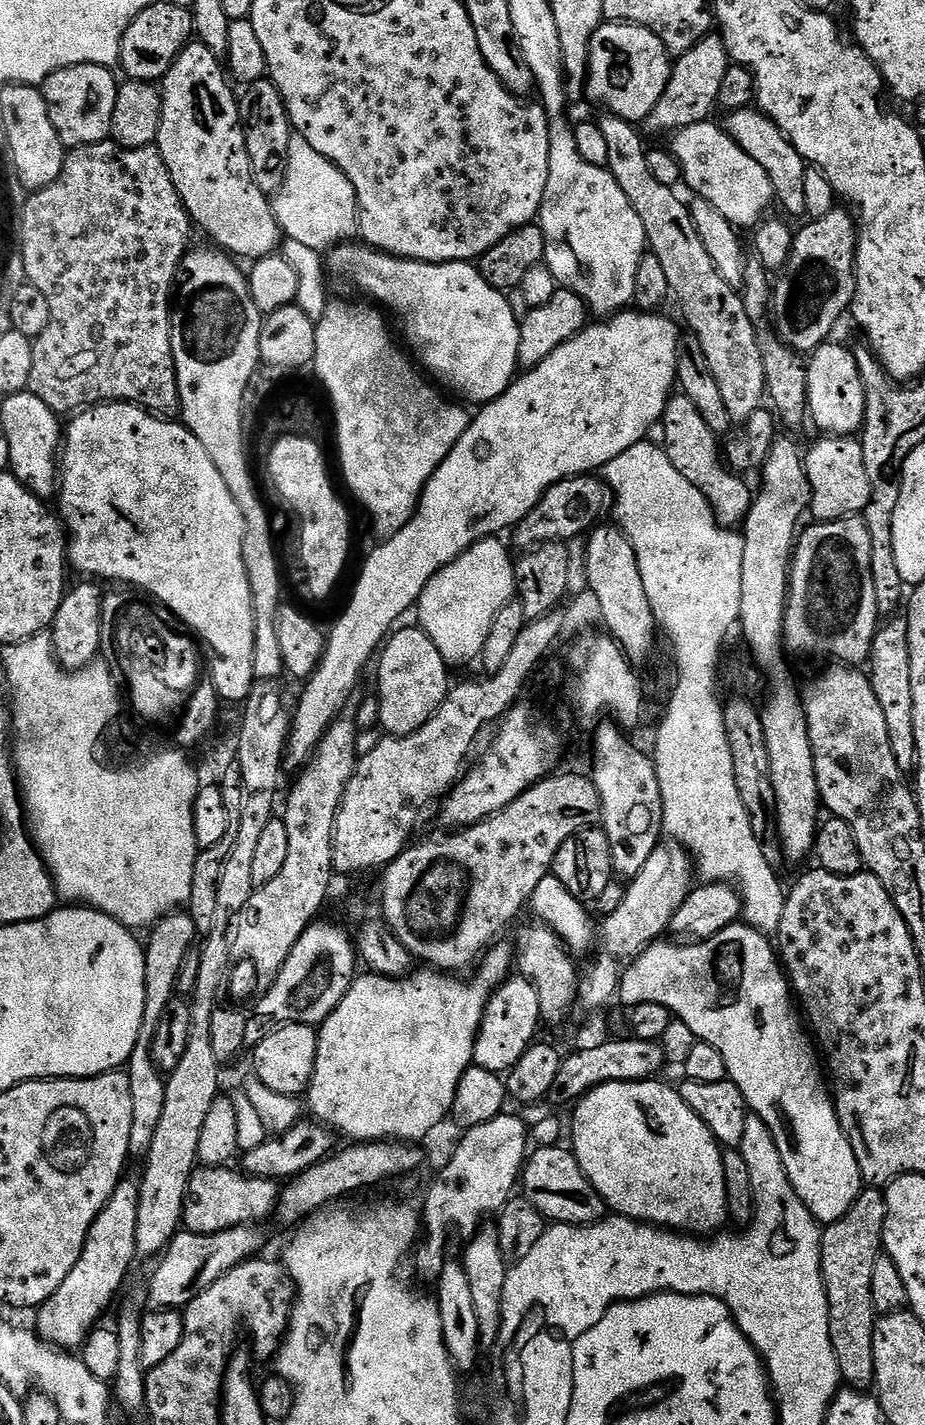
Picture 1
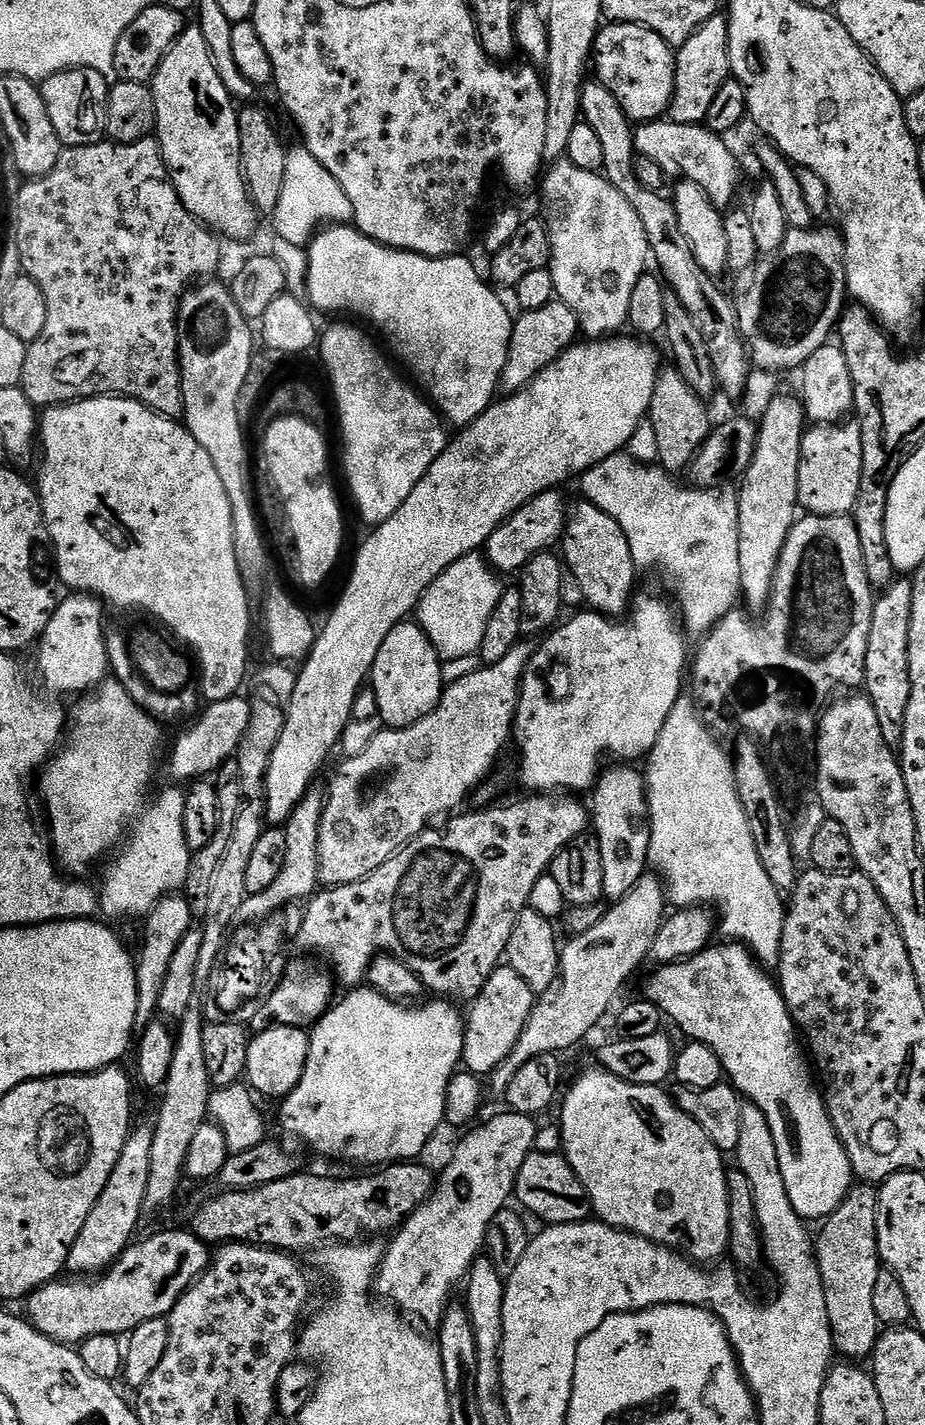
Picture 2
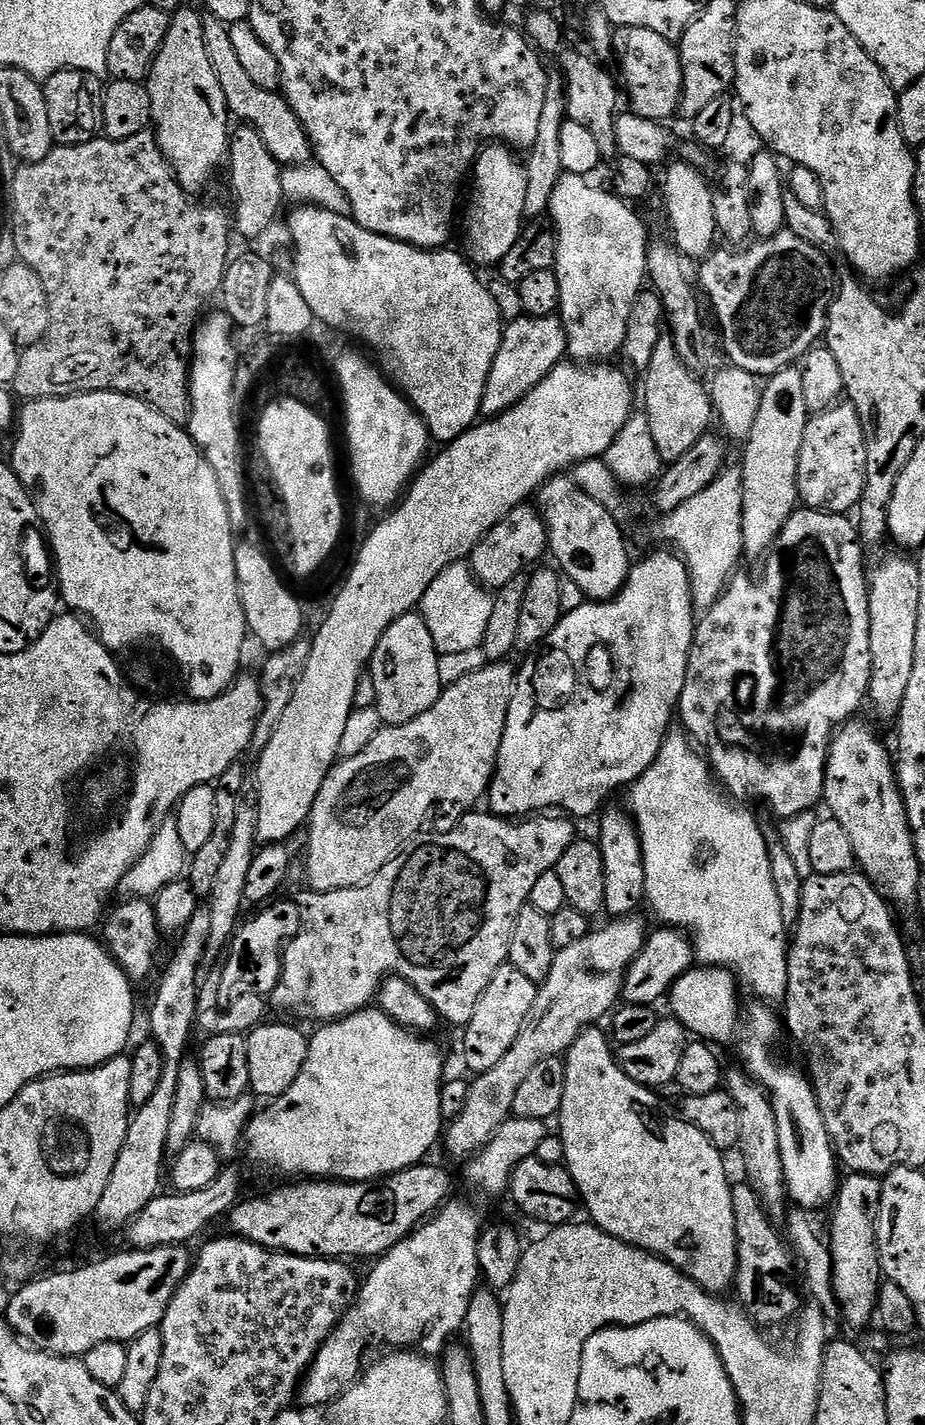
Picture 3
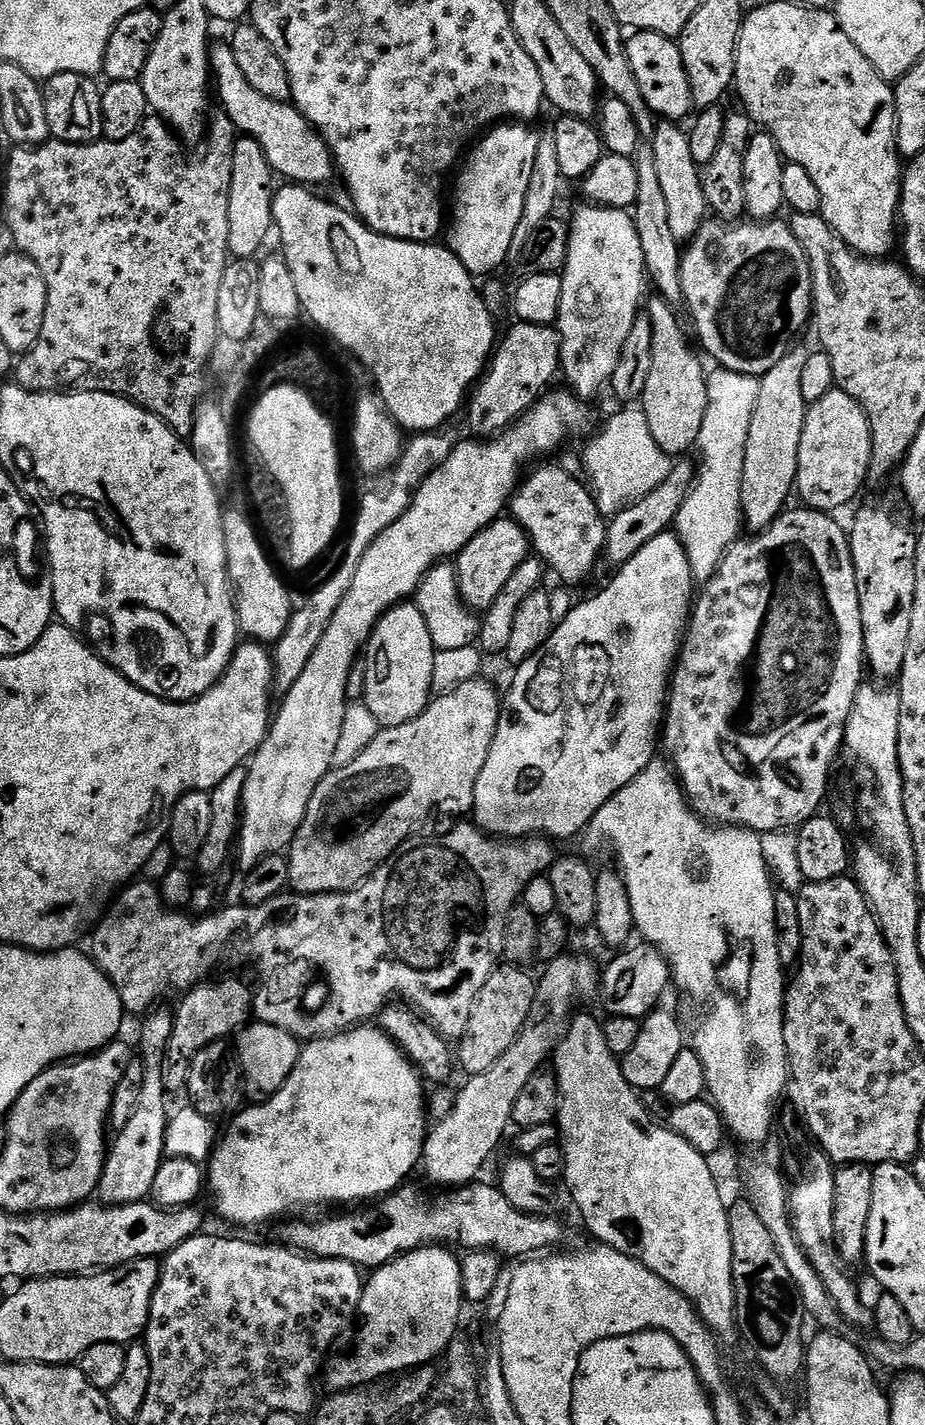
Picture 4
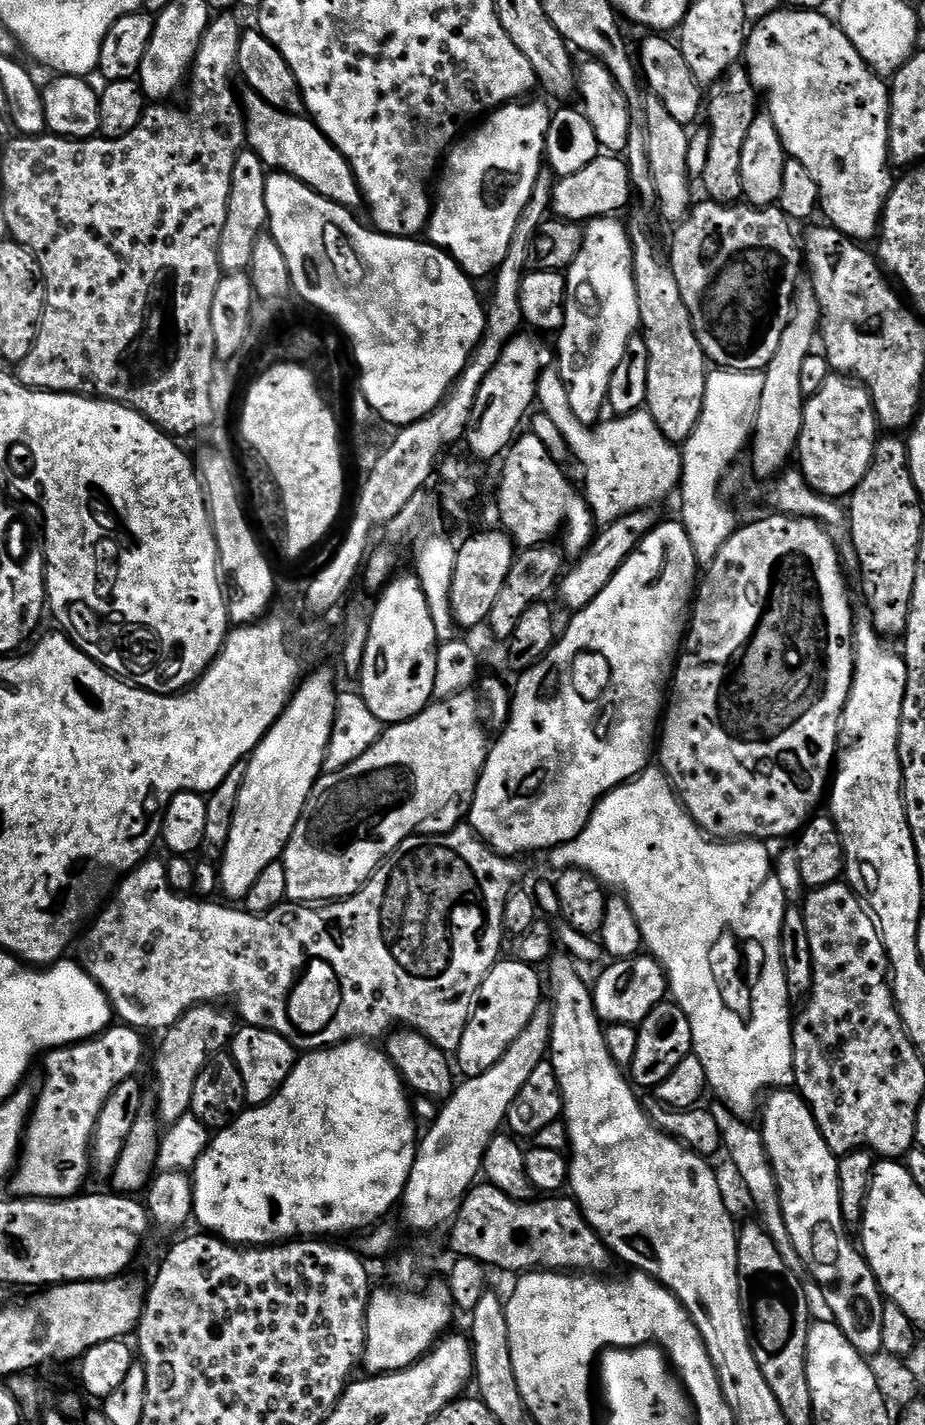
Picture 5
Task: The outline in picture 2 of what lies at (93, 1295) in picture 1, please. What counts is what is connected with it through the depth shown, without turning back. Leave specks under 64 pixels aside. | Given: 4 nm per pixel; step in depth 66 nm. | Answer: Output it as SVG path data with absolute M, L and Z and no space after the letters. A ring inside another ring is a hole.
M137 1123L128 1133L128 1141L126 1146L122 1146L122 1154L118 1158L118 1166L114 1166L114 1174L110 1176L106 1190L102 1190L98 1202L94 1202L94 1210L90 1210L90 1218L86 1218L82 1234L78 1234L78 1242L74 1242L70 1250L67 1267L69 1273L103 1273L133 1243L132 1235L140 1224L140 1216L145 1215L144 1199L146 1184L150 1182L150 1148L154 1146L154 1132L155 1127L151 1123Z

